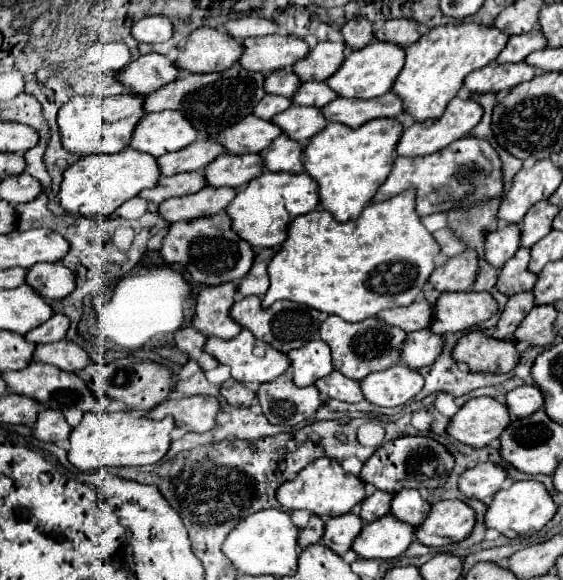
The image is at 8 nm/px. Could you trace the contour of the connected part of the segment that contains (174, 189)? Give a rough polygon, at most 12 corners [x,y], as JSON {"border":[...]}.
{"border":[[202,172],[160,176],[140,196],[160,204],[172,196],[194,194],[208,182]]}

